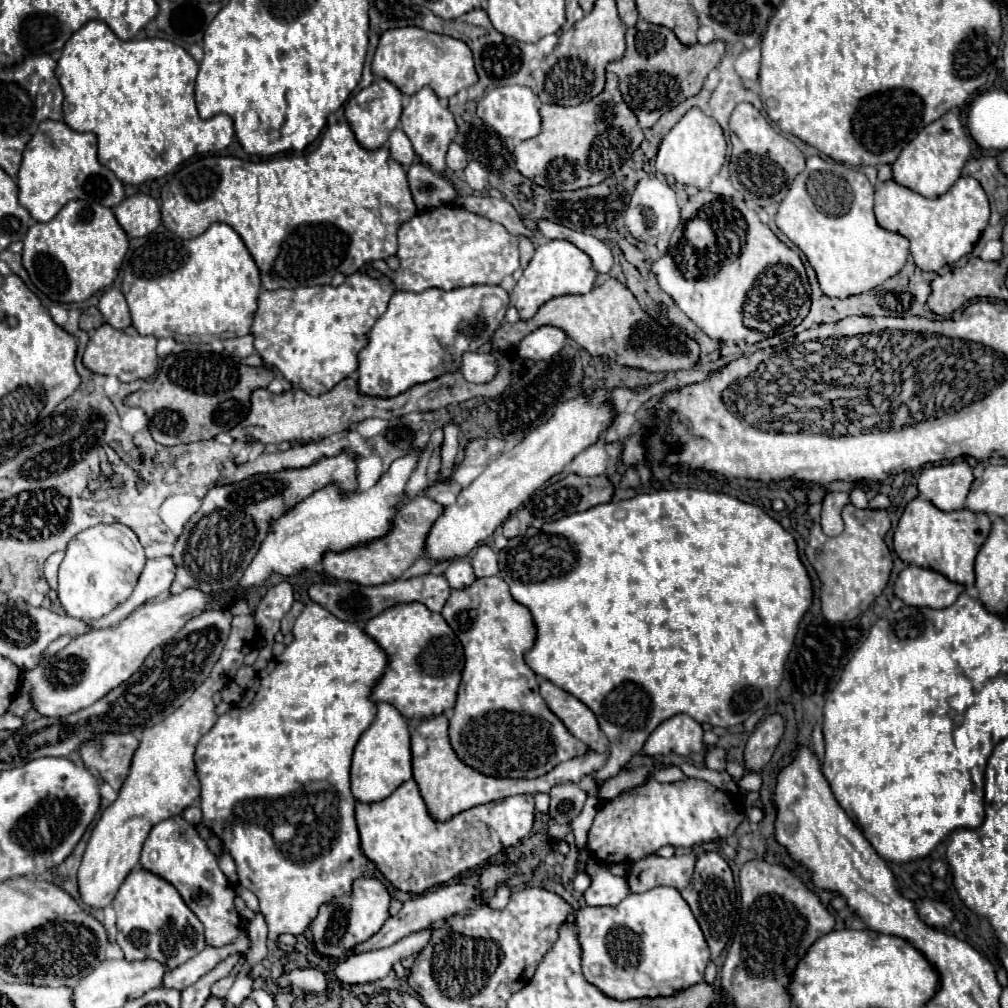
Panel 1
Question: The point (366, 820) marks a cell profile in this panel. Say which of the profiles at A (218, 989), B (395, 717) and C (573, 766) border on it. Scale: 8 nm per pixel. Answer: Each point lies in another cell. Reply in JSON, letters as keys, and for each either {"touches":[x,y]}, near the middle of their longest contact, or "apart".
{"A":"apart","B":{"touches":[387,796]},"C":{"touches":[464,809]}}

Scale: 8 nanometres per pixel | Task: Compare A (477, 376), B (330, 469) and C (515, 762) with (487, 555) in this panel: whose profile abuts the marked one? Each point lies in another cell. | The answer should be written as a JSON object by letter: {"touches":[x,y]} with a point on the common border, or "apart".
{"A":"apart","B":"apart","C":{"touches":[487,576]}}

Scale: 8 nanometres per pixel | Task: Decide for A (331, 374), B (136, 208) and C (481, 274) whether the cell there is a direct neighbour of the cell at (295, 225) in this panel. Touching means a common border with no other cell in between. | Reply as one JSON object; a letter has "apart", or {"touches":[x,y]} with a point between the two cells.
{"A":{"touches":[296,287]},"B":{"touches":[159,211]},"C":{"touches":[398,232]}}

